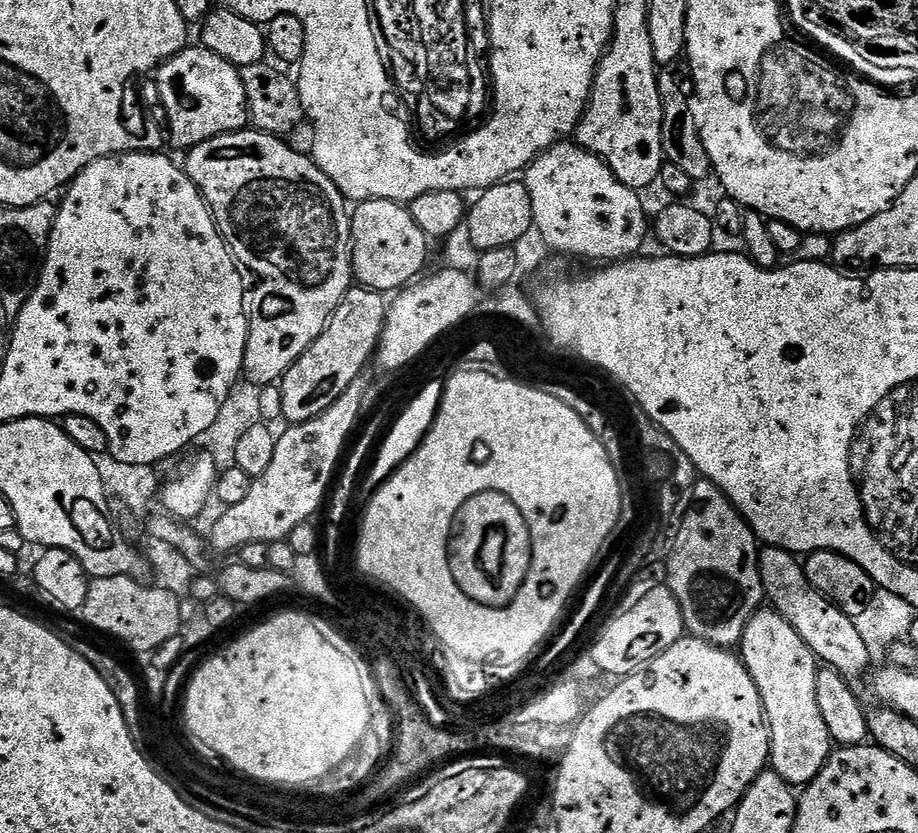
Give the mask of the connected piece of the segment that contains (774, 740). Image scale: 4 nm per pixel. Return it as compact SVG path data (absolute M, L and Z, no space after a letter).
M761 606L746 622L746 630L738 645L738 655L748 667L754 686L762 698L764 716L768 720L770 738L770 768L793 786L808 784L826 766L834 751L830 730L818 710L818 697L814 694L816 656L802 642L798 630L782 618L775 608Z

